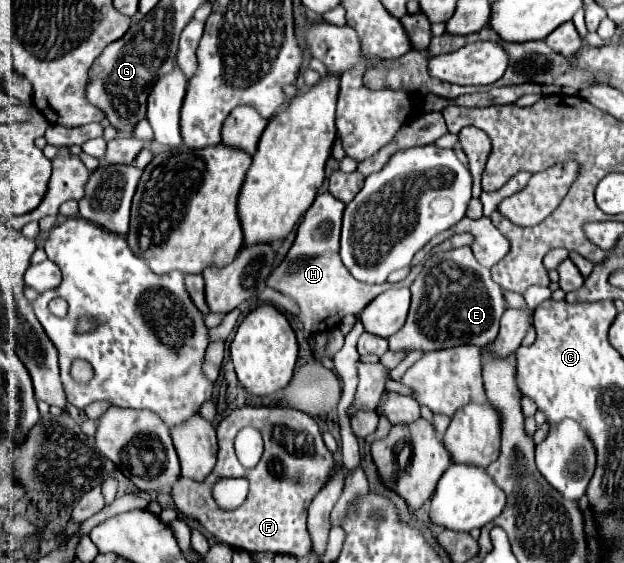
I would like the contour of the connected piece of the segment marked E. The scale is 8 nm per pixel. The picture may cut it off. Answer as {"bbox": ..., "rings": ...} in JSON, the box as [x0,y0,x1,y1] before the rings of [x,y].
{"bbox":[389,246,507,354],"rings":[[[467,246],[431,254],[417,280],[411,284],[411,294],[409,318],[405,326],[389,338],[389,350],[393,352],[409,354],[413,350],[443,350],[463,344],[483,348],[497,338],[499,320],[507,310],[503,290]]]}

